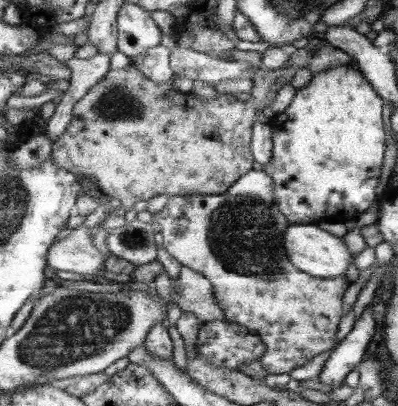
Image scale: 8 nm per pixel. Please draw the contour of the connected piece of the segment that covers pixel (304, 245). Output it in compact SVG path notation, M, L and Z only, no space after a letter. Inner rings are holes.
M291 224L283 234L283 247L287 259L303 273L319 278L337 278L346 276L347 269L354 263L353 255L347 248L343 238L335 237L333 233L321 229L317 224Z

